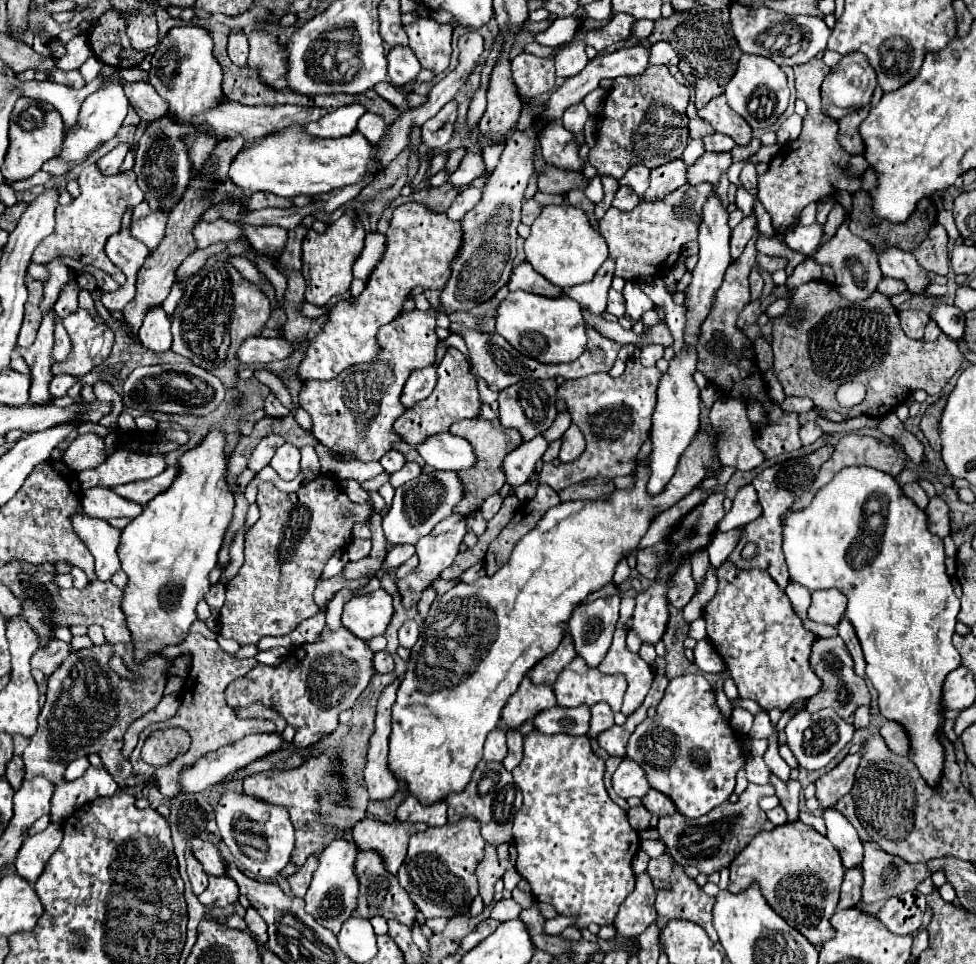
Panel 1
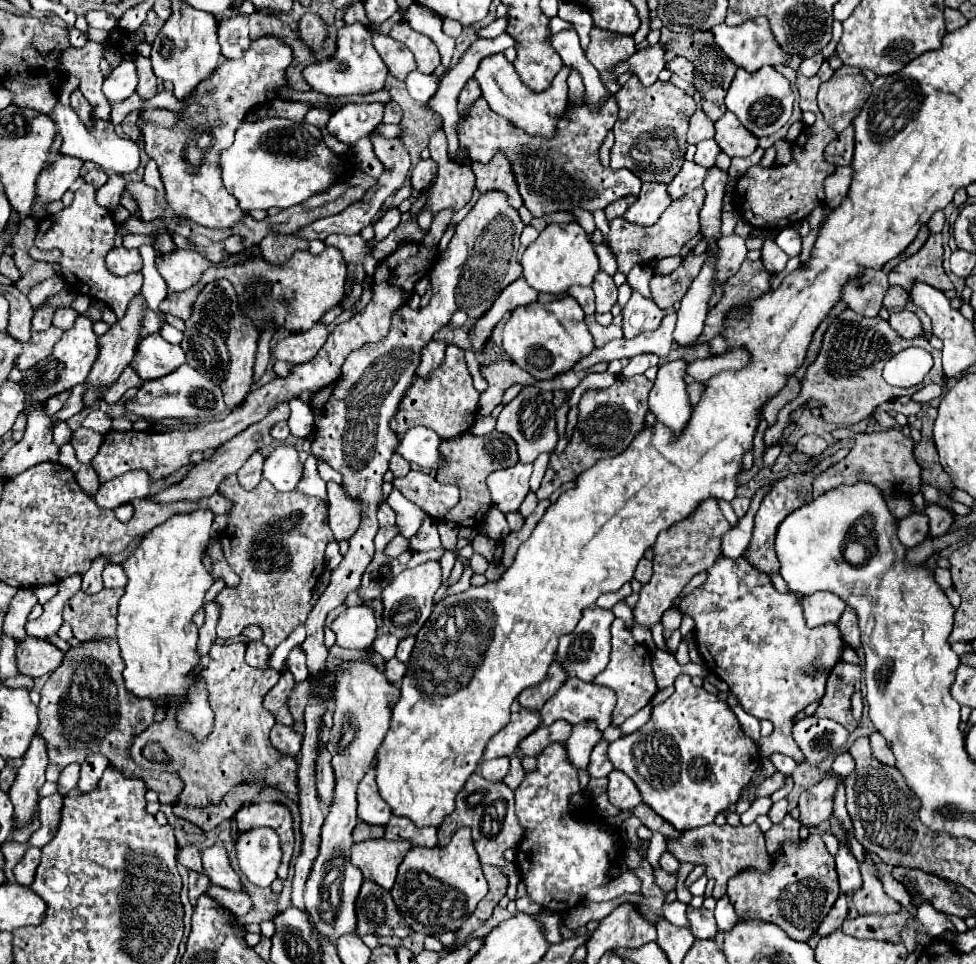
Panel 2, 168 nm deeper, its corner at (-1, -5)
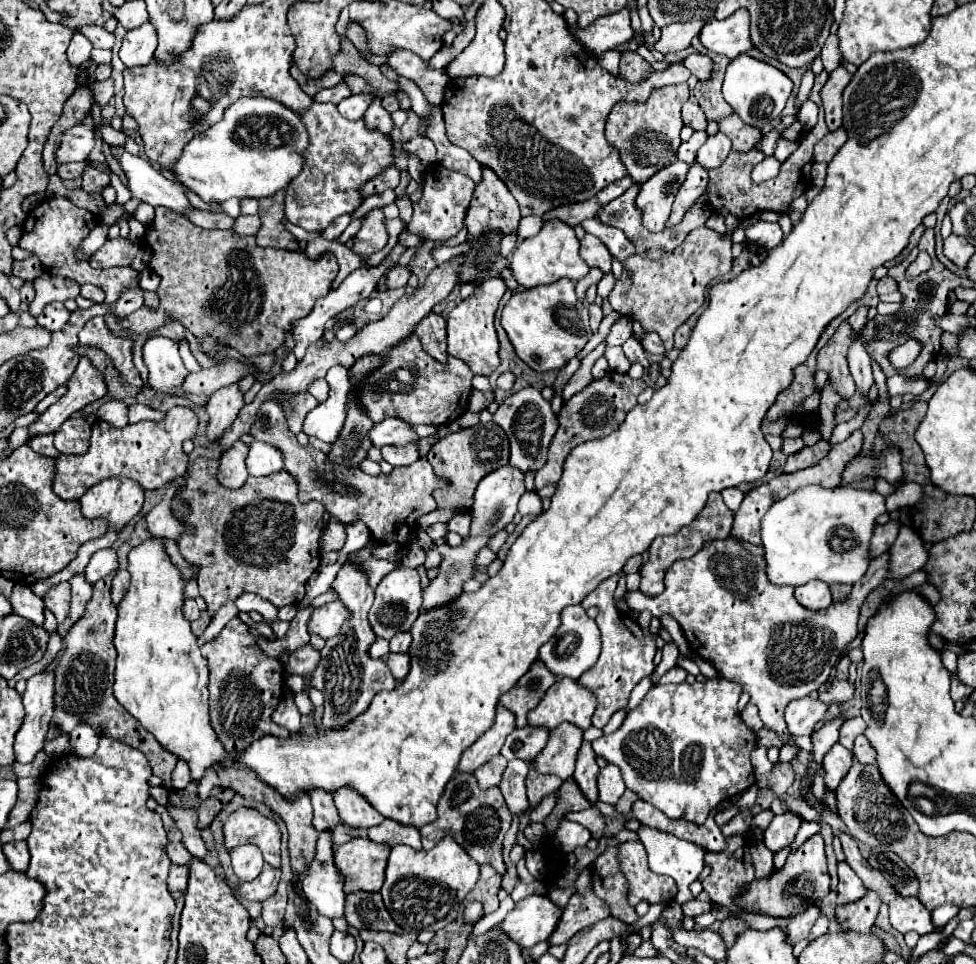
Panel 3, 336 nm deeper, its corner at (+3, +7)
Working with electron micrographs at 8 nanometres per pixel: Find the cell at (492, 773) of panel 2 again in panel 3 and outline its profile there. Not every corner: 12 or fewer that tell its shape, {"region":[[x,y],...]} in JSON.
{"region":[[495,755],[473,775],[479,787],[499,785],[507,767],[503,755]]}

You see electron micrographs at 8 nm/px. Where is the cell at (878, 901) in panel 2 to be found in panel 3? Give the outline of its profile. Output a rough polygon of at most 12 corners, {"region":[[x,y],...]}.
{"region":[[879,895],[839,905],[845,929],[869,933],[881,907]]}

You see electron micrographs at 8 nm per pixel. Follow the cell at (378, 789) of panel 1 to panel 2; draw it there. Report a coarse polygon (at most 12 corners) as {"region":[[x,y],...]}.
{"region":[[375,769],[359,781],[357,817],[367,825],[387,825],[389,805],[379,797]]}

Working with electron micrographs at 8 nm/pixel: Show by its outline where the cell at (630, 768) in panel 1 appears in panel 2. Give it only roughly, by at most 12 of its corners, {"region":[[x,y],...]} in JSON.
{"region":[[611,771],[607,795],[617,809],[641,803],[635,783],[621,771]]}

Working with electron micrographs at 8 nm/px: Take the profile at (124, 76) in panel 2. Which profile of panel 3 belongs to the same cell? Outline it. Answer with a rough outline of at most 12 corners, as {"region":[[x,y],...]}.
{"region":[[151,23],[127,31],[119,49],[125,67],[147,65],[157,49]]}

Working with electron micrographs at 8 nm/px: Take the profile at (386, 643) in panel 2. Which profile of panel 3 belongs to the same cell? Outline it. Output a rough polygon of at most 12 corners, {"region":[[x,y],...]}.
{"region":[[383,637],[371,645],[373,657],[389,655],[389,641]]}

